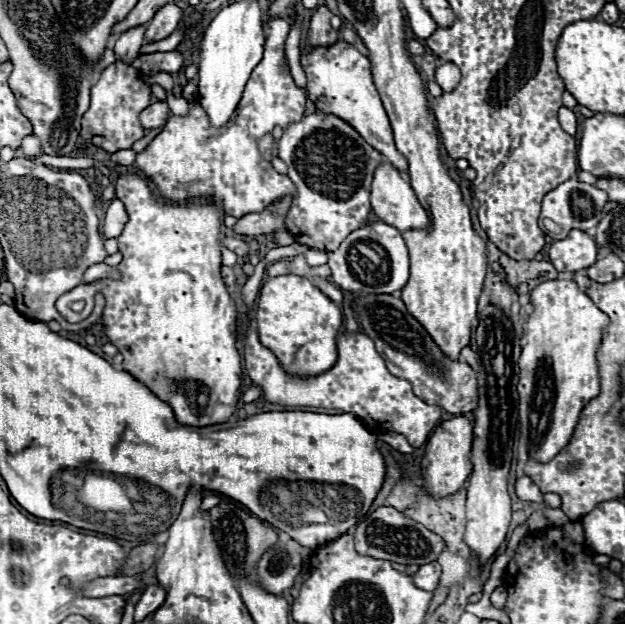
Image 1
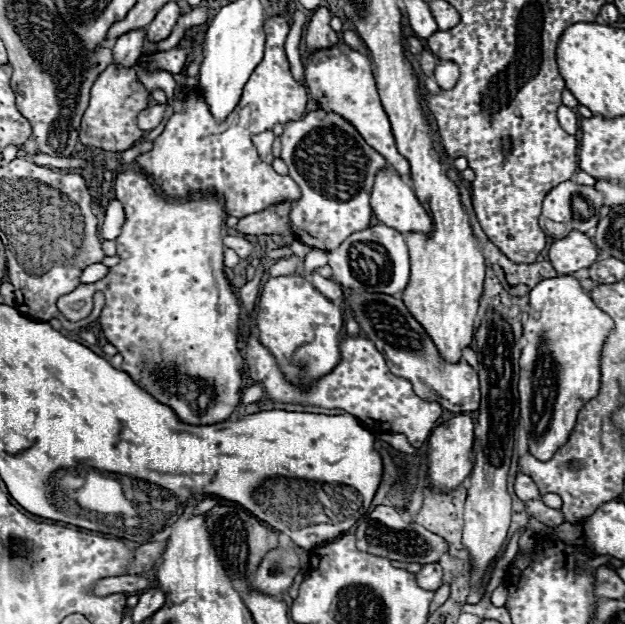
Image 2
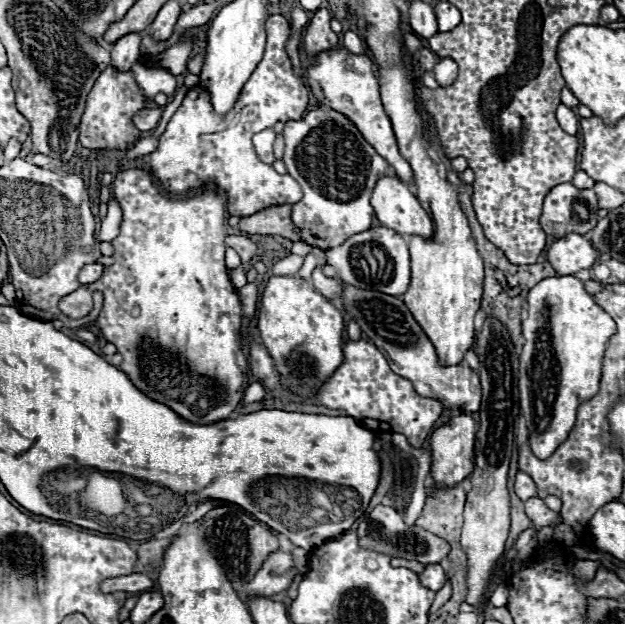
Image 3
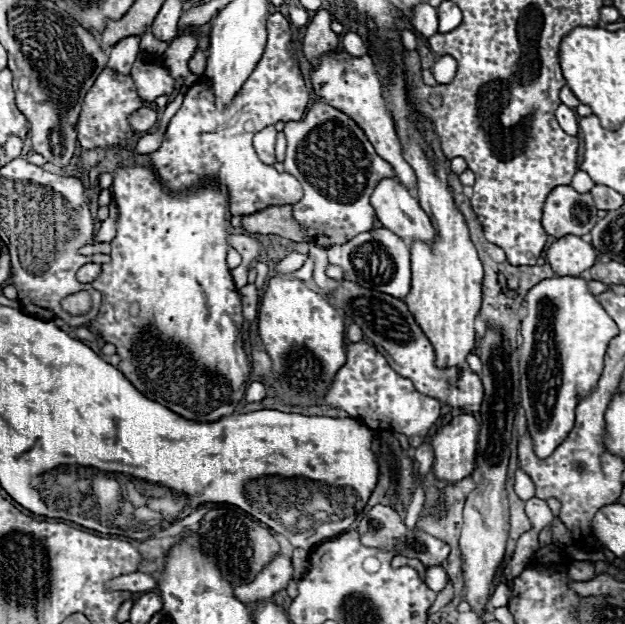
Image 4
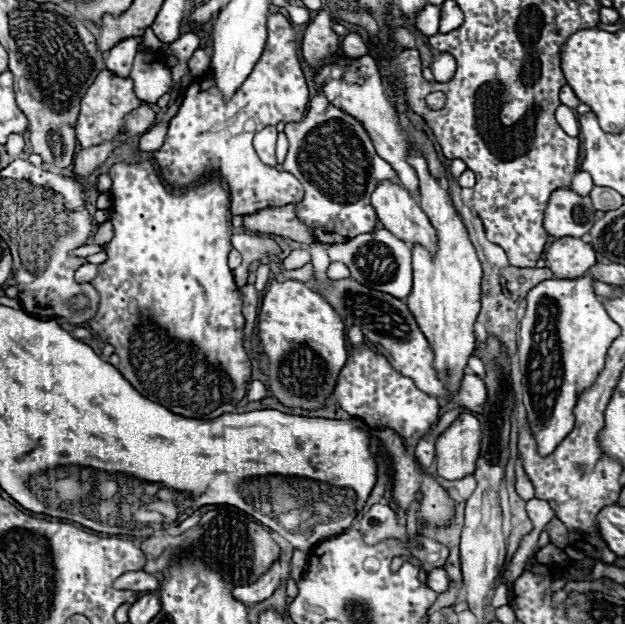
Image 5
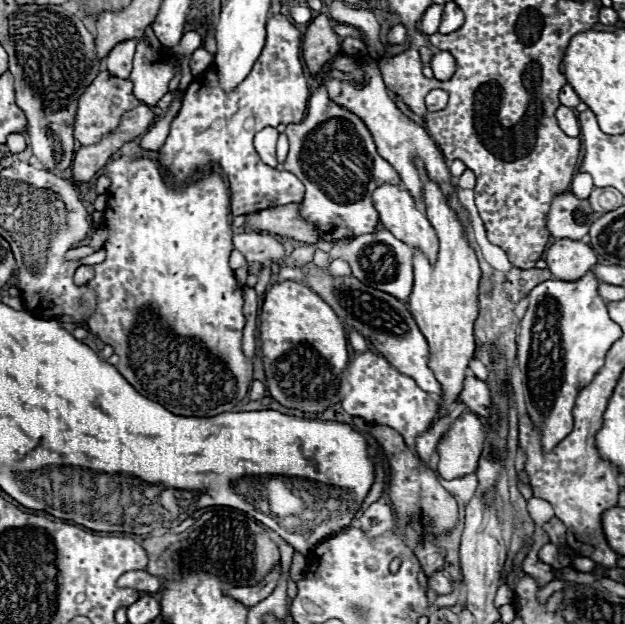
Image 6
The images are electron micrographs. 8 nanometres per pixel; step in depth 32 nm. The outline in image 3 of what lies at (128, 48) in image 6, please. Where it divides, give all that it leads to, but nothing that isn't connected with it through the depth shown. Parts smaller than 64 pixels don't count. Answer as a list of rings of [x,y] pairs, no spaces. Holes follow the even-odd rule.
[[[132,32],[122,36],[112,46],[112,66],[118,70],[130,70],[132,64],[140,58],[140,44],[146,32]]]

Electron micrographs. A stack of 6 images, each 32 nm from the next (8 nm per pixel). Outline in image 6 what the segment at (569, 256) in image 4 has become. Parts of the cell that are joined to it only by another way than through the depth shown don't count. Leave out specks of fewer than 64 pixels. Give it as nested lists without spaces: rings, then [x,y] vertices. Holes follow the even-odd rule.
[[[562,238],[546,250],[546,264],[554,278],[574,280],[582,278],[596,264],[596,252],[580,240]]]

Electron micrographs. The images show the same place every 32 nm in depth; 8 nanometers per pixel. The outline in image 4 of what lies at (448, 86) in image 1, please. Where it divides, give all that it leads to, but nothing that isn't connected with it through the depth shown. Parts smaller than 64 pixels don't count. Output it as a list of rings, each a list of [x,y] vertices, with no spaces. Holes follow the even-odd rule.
[[[438,56],[436,64],[432,66],[432,74],[434,74],[434,78],[436,78],[438,84],[452,82],[456,70],[458,70],[458,68],[456,68],[456,60],[450,58],[450,56]]]

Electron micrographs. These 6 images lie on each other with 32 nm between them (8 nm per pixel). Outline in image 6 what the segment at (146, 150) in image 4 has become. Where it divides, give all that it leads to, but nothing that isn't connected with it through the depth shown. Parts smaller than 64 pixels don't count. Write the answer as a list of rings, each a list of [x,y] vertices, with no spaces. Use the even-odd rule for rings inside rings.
[[[176,92],[176,98],[174,98],[172,106],[168,108],[168,112],[160,120],[156,120],[154,126],[140,138],[140,146],[144,150],[160,150],[162,144],[166,142],[166,136],[170,132],[170,124],[174,120],[176,112],[180,110],[180,96],[182,96],[182,92]]]

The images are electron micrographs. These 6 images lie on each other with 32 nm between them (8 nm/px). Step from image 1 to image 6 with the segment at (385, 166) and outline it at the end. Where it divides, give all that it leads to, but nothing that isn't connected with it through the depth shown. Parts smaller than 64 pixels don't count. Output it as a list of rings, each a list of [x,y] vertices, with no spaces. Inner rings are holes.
[[[382,184],[382,186],[378,186],[378,190],[374,190],[372,202],[374,202],[378,216],[380,216],[380,222],[384,224],[386,230],[390,230],[398,240],[406,242],[408,246],[420,248],[430,258],[430,262],[436,260],[436,254],[438,254],[436,232],[434,232],[432,224],[428,222],[428,218],[418,210],[416,200],[408,192],[400,190],[398,186],[392,186],[392,184]]]

